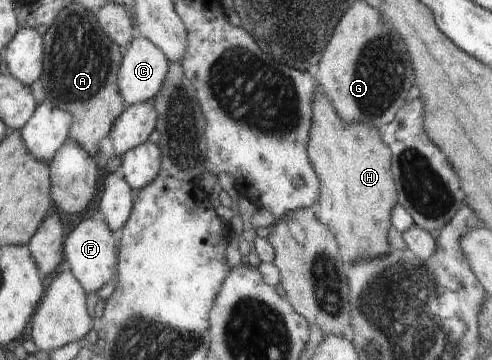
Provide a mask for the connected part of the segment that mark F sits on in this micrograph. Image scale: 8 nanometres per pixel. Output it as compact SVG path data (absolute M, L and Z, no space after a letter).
M99 216L85 218L73 228L64 238L64 254L68 268L87 293L98 291L114 277L118 264L115 239L109 225Z

